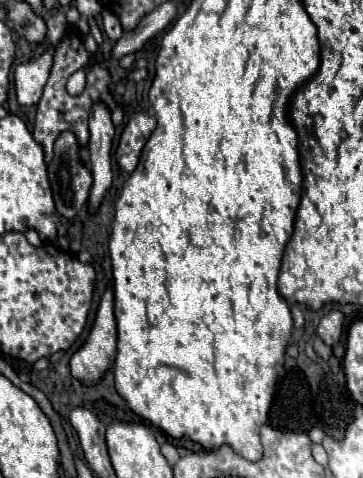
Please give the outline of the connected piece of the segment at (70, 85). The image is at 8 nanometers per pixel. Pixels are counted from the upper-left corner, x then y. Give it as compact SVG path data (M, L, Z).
M77 70L67 80L67 92L71 96L79 96L83 90L85 90L85 70Z

